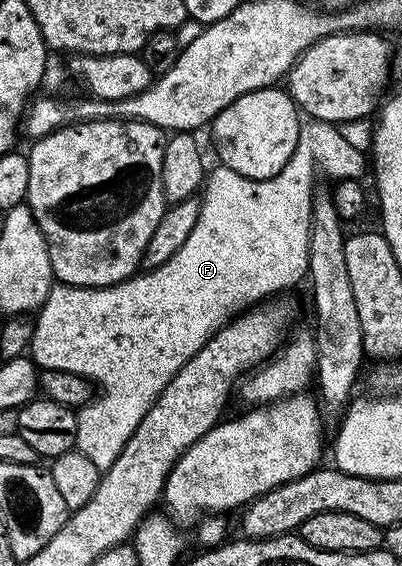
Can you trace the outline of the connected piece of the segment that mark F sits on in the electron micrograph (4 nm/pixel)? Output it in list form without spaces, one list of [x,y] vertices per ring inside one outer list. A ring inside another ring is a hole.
[[[305,120],[300,126],[298,143],[294,147],[294,155],[290,155],[290,163],[286,163],[286,167],[282,167],[282,171],[278,171],[278,175],[274,175],[265,181],[246,179],[242,175],[238,175],[238,171],[230,171],[223,167],[216,167],[213,173],[211,170],[207,174],[206,184],[202,189],[200,214],[198,215],[198,223],[194,223],[194,231],[190,231],[190,235],[186,235],[186,243],[182,243],[182,247],[178,247],[176,254],[170,259],[166,259],[166,263],[162,263],[157,269],[137,272],[127,281],[119,281],[117,285],[107,285],[101,289],[83,289],[81,285],[61,284],[52,288],[50,295],[44,301],[44,306],[34,317],[36,330],[34,331],[30,356],[41,370],[74,371],[82,374],[87,381],[92,382],[93,386],[98,387],[98,392],[93,396],[92,402],[79,410],[80,434],[76,440],[76,449],[82,455],[86,455],[86,459],[90,459],[90,463],[94,463],[94,467],[98,467],[102,471],[106,470],[112,466],[114,459],[118,459],[118,455],[122,455],[122,447],[126,447],[130,435],[134,435],[138,423],[142,423],[146,411],[150,411],[150,407],[156,402],[158,395],[166,387],[166,383],[170,383],[170,379],[174,379],[176,372],[211,339],[216,330],[228,324],[230,319],[235,318],[238,311],[251,306],[253,303],[263,302],[273,295],[283,294],[280,293],[283,289],[290,288],[295,281],[301,280],[303,282],[307,278],[308,252],[310,251],[310,235],[312,234],[312,192],[318,188],[316,168],[320,168],[326,176],[332,177],[333,182],[363,178],[365,176],[363,174],[364,169],[366,173],[365,150],[363,153],[350,138],[343,137],[336,129],[339,128],[331,121]]]

